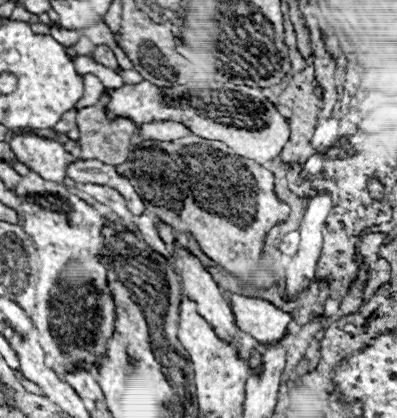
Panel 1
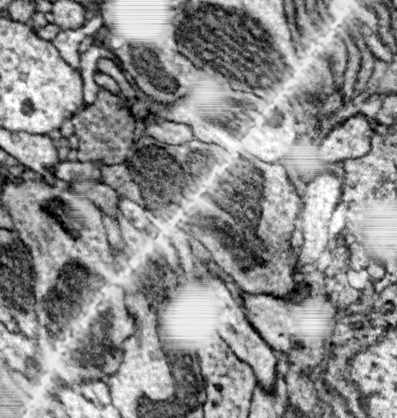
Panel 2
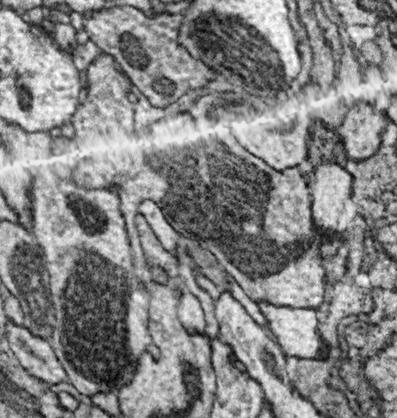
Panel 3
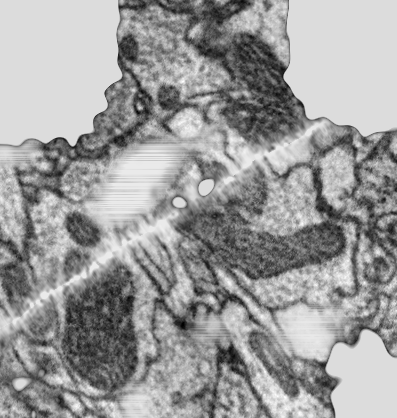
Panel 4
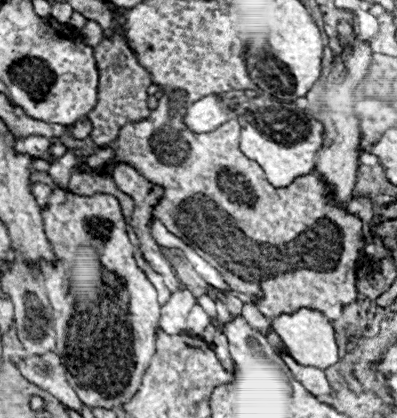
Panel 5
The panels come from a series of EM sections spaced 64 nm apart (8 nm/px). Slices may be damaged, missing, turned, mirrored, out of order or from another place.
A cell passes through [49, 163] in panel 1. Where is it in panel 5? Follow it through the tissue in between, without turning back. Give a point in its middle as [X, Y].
[19, 124]

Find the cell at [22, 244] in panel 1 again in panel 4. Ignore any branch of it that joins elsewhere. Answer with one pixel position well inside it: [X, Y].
[9, 276]

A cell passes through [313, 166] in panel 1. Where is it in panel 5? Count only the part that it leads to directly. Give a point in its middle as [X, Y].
[376, 117]

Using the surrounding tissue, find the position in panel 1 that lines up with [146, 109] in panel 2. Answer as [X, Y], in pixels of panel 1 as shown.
[149, 104]

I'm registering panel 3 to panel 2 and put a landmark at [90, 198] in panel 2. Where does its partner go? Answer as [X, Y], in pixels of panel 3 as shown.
[101, 190]

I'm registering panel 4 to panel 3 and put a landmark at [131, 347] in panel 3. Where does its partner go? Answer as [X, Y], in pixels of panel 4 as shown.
[130, 344]

